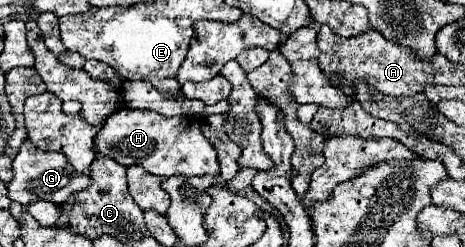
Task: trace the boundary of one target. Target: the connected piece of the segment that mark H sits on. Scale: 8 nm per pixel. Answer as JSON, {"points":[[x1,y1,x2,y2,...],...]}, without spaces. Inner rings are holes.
{"points":[[121,109,113,113,95,137,95,151,113,157,125,167,137,163,145,171,159,177,193,177,211,175,219,177,219,163,215,149,203,137,199,121,195,117,163,117,155,111,131,111]]}

